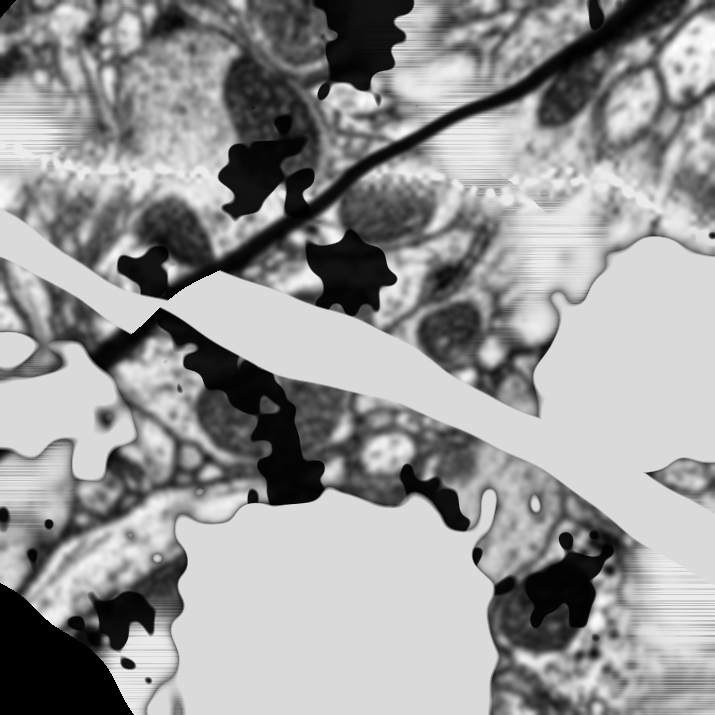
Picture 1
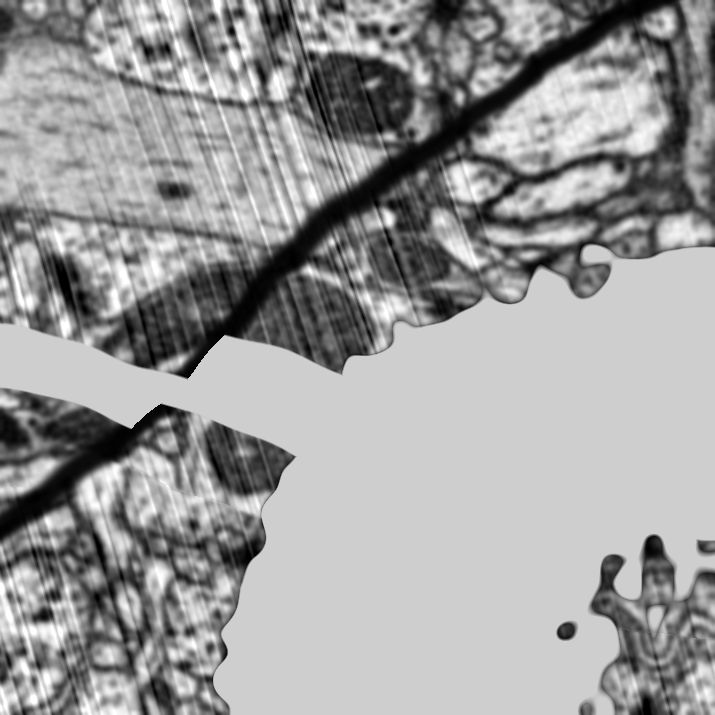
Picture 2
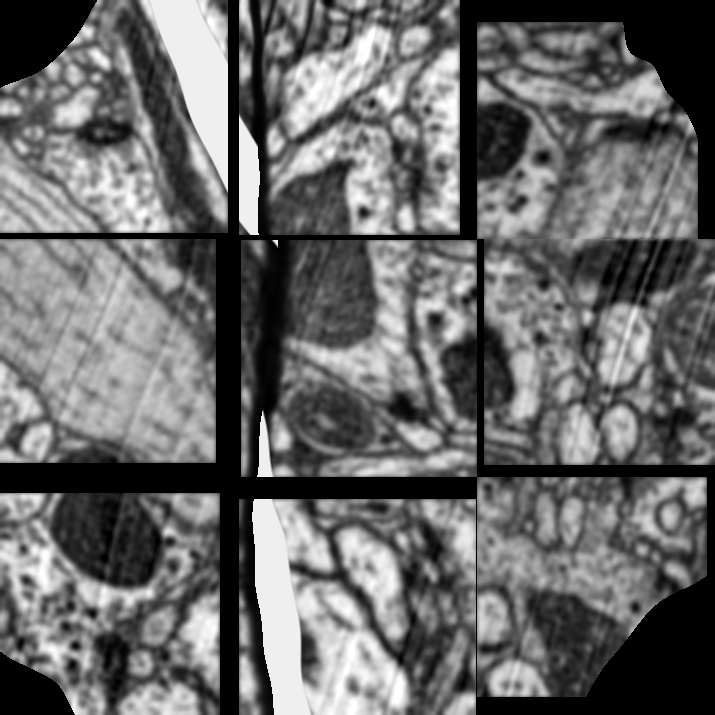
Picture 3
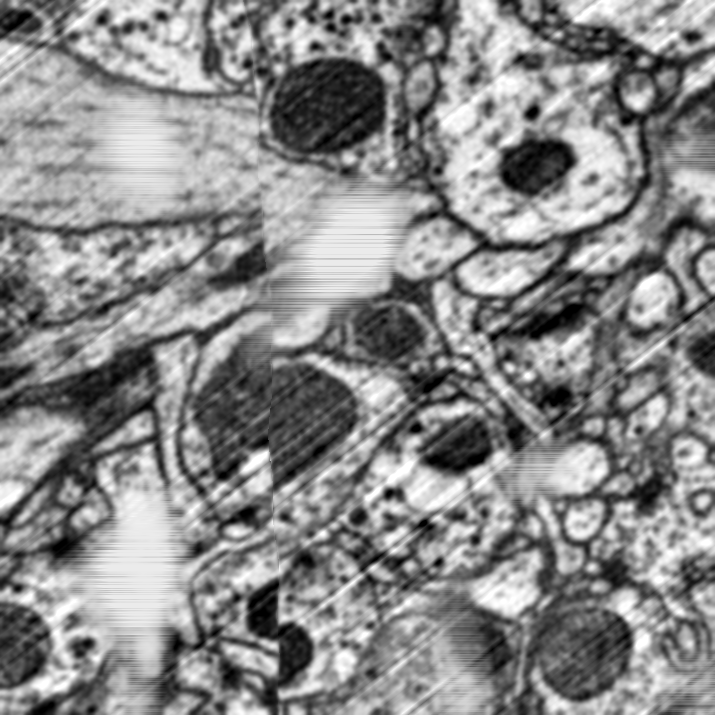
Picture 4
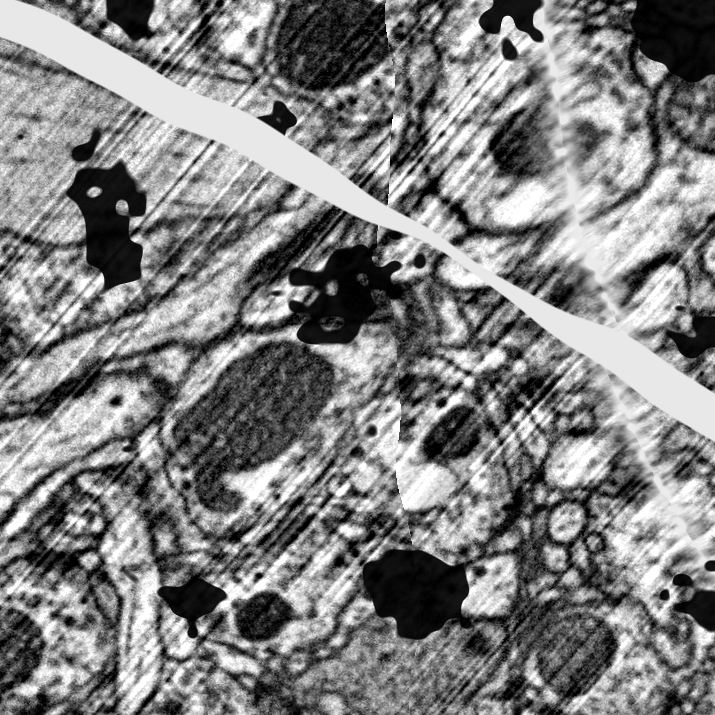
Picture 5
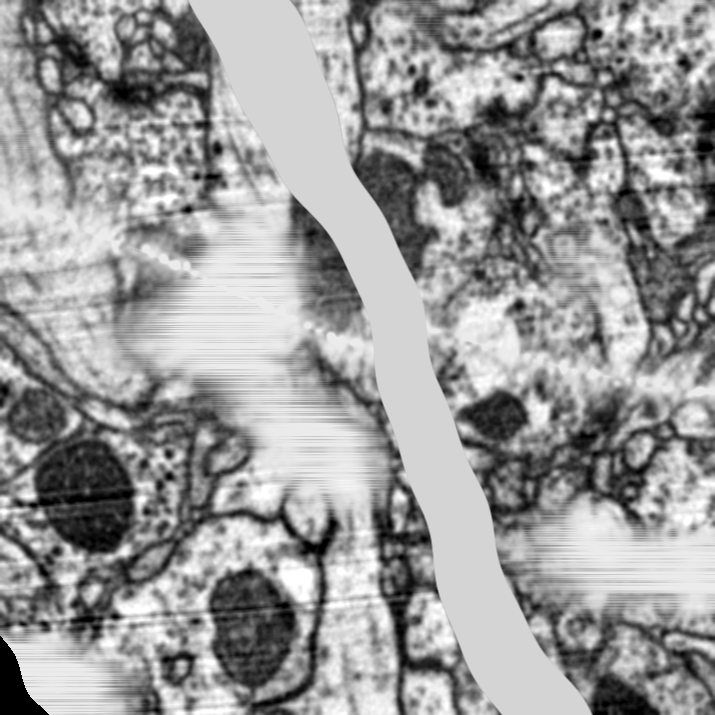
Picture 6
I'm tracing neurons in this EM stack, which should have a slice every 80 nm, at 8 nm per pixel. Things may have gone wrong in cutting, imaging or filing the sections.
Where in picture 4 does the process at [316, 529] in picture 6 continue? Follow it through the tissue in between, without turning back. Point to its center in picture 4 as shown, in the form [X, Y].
[504, 274]

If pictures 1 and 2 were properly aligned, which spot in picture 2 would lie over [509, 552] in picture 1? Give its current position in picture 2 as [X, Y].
[370, 156]

